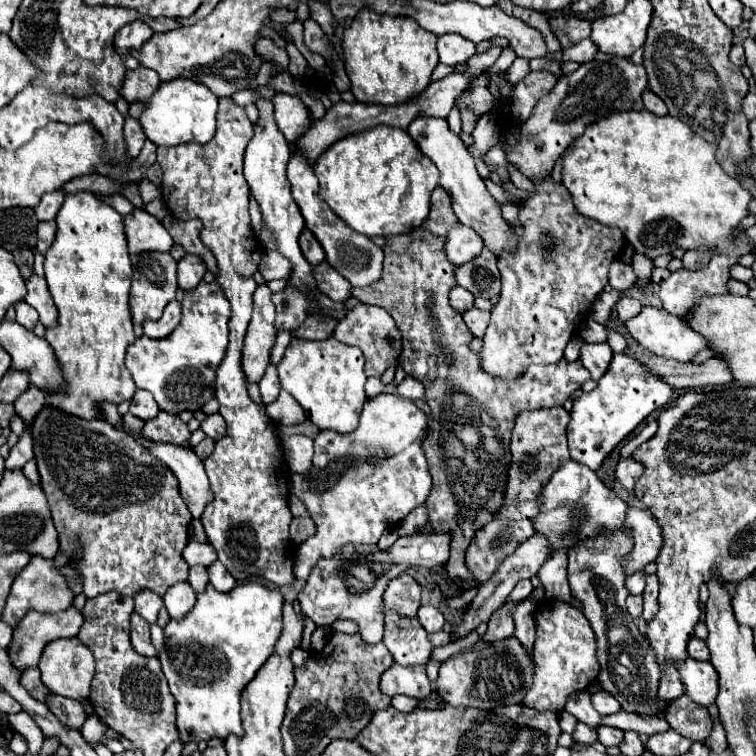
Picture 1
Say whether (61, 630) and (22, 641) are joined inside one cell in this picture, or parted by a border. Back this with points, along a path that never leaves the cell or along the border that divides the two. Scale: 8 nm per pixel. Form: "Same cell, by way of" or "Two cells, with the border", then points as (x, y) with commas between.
Same cell, by way of (38, 639)

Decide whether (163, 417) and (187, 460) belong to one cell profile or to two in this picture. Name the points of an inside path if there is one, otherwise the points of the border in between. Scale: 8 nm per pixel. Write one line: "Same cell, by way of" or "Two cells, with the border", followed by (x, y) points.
Two cells, with the border (141, 431), (147, 439), (150, 439), (150, 442), (174, 443), (174, 446), (183, 447), (190, 446)

